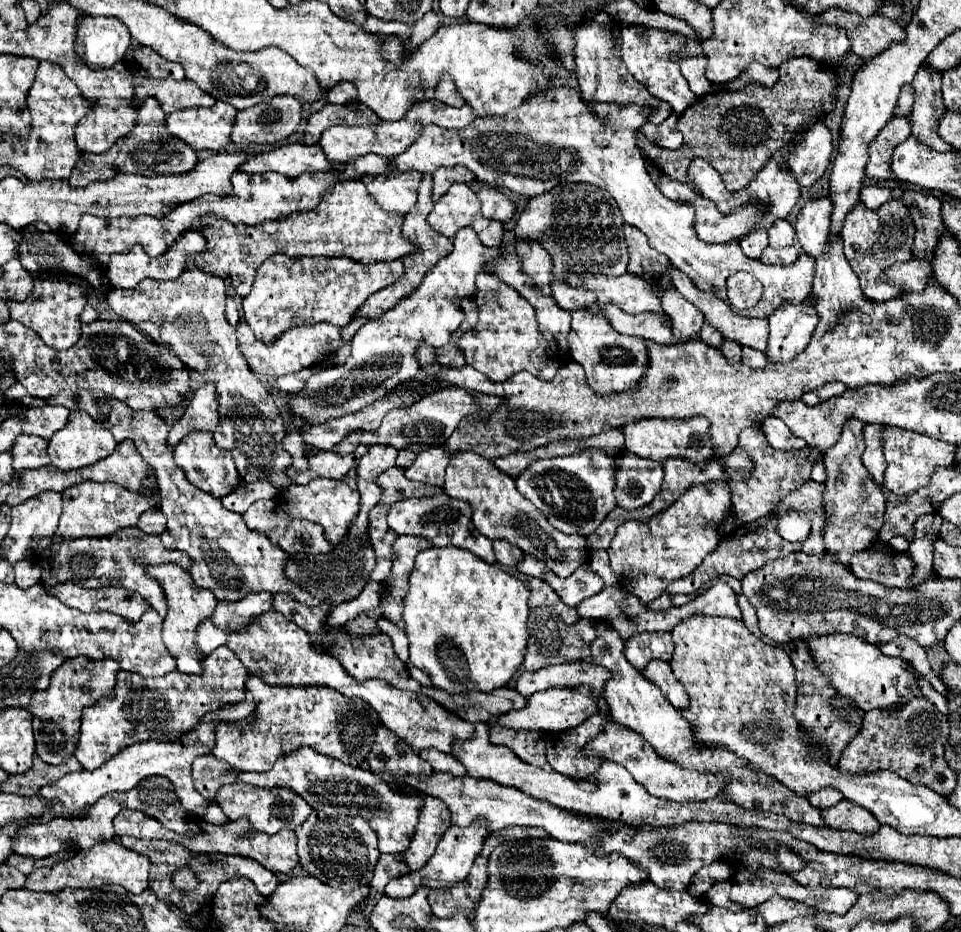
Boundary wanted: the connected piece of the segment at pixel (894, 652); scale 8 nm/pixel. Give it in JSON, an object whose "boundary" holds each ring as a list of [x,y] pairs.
{"boundary":[[[897,636],[897,640],[893,640],[891,644],[889,642],[885,642],[883,646],[877,646],[881,652],[885,652],[887,656],[897,656],[897,658],[905,658],[905,660],[909,660],[921,674],[925,674],[925,678],[933,684],[933,688],[937,690],[937,692],[945,692],[945,686],[939,682],[939,680],[935,680],[935,676],[931,674],[931,666],[929,666],[929,662],[927,662],[927,656],[925,656],[925,650],[921,648],[921,646],[917,646],[917,642],[913,642],[913,640],[909,640],[909,638],[905,638],[905,636]]]}

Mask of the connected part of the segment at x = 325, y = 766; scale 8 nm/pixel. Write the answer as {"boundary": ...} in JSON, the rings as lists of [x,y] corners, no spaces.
{"boundary":[[[313,748],[289,752],[277,760],[269,772],[243,772],[239,780],[261,788],[285,786],[303,796],[315,810],[321,810],[325,814],[361,816],[367,822],[375,822],[375,832],[381,844],[379,850],[383,854],[405,852],[409,848],[409,842],[415,836],[415,826],[419,822],[419,810],[425,806],[423,798],[391,788],[381,776],[359,766],[347,766],[335,758],[317,754]]]}

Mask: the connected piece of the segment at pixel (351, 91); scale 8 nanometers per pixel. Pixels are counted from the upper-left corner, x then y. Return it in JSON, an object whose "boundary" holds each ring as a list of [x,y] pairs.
{"boundary":[[[342,81],[329,90],[329,104],[347,104],[357,99],[356,87],[347,81]]]}

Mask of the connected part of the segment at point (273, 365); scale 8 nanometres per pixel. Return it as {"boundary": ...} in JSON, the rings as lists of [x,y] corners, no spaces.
{"boundary":[[[239,322],[235,332],[237,332],[237,340],[239,340],[239,350],[245,356],[249,368],[257,374],[273,376],[273,378],[299,372],[301,368],[309,368],[317,360],[321,362],[321,360],[333,356],[337,352],[337,348],[341,346],[341,328],[327,324],[327,322],[321,322],[315,326],[305,326],[305,328],[291,328],[285,334],[281,334],[281,338],[277,342],[273,342],[269,346],[259,342],[253,336],[249,324],[245,324],[245,322]]]}

